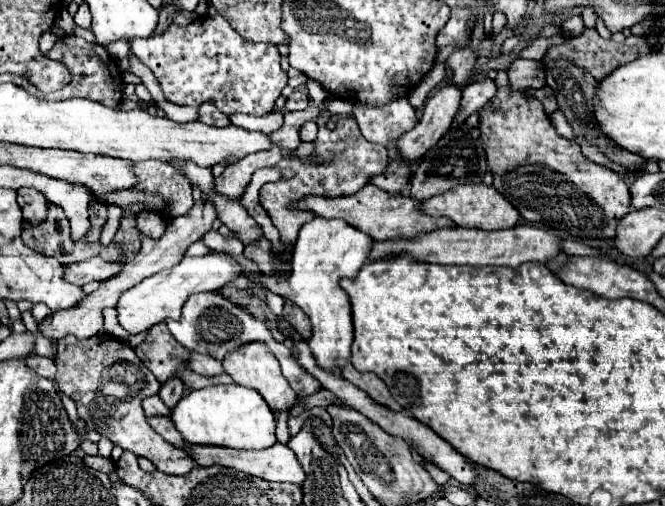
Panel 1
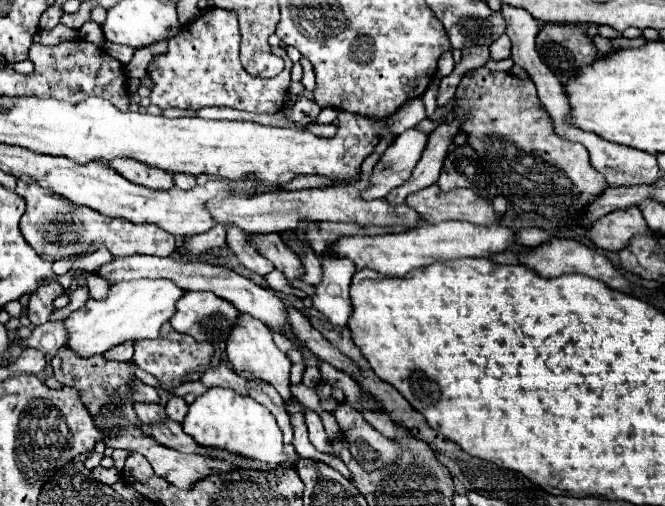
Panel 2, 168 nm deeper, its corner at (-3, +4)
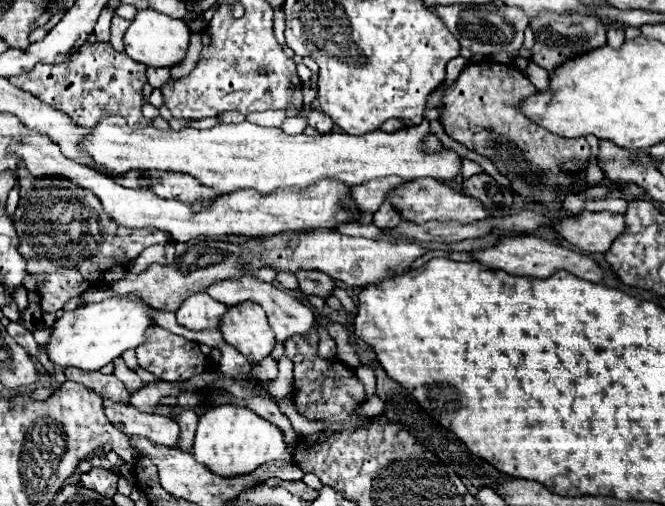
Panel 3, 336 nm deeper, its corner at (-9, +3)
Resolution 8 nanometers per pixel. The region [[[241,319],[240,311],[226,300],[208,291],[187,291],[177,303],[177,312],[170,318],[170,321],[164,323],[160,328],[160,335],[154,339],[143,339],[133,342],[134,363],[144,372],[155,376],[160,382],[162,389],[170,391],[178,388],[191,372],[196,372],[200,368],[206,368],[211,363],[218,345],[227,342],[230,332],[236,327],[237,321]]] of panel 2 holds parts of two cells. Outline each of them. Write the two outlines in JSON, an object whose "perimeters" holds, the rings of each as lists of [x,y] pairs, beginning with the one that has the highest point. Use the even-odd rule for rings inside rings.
{"perimeters":[[[[187,291],[177,303],[177,312],[170,318],[170,324],[181,334],[187,334],[196,342],[207,342],[216,347],[227,342],[230,332],[236,327],[241,319],[240,311],[226,300],[208,291]]],[[[170,321],[164,323],[160,328],[160,335],[154,339],[143,339],[133,342],[134,363],[144,372],[155,376],[160,382],[162,389],[170,391],[178,388],[191,372],[196,372],[200,368],[206,368],[211,363],[216,346],[207,342],[196,342],[194,338],[181,334],[170,324]]]]}

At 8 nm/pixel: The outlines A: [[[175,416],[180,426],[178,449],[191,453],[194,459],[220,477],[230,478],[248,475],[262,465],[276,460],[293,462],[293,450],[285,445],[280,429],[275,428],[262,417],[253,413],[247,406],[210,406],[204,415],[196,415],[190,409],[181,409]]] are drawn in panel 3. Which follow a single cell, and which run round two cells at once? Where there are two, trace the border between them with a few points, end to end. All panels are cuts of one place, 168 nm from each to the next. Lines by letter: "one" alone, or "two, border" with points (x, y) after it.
A: two, border (199, 416), (193, 436), (191, 452)

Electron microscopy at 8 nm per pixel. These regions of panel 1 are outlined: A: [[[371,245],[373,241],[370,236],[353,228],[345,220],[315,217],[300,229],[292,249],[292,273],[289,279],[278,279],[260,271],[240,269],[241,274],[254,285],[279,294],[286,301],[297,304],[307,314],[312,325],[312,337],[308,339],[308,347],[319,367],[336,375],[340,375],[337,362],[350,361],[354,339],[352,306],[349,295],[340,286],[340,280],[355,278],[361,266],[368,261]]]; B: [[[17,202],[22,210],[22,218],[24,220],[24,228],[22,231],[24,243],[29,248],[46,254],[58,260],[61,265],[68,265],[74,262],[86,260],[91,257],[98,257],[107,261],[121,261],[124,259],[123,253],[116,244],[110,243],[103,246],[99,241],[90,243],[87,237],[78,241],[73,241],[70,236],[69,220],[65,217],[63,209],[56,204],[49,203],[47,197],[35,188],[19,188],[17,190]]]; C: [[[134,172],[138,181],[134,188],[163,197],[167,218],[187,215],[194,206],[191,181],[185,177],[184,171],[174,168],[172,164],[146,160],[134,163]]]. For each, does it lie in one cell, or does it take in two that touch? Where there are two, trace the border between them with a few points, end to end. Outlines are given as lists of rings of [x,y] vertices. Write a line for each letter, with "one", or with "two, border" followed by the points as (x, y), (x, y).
A: one
B: two, border (50, 203), (46, 217), (39, 224), (33, 225), (26, 221), (24, 222)
C: one

